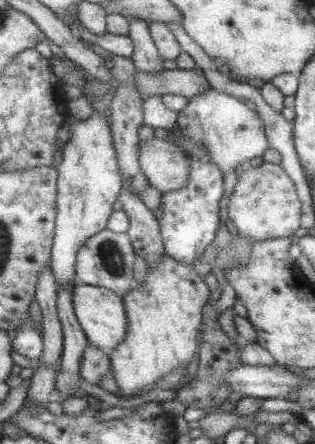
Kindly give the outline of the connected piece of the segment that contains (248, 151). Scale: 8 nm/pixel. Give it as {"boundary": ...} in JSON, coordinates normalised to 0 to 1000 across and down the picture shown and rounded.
{"boundary":[[[670,196],[638,216],[603,225],[606,232],[571,255],[565,282],[594,309],[648,331],[670,363],[708,390],[759,385],[825,365],[857,327],[838,273],[816,250],[797,250],[765,218],[733,218],[730,212],[702,209]]]}

